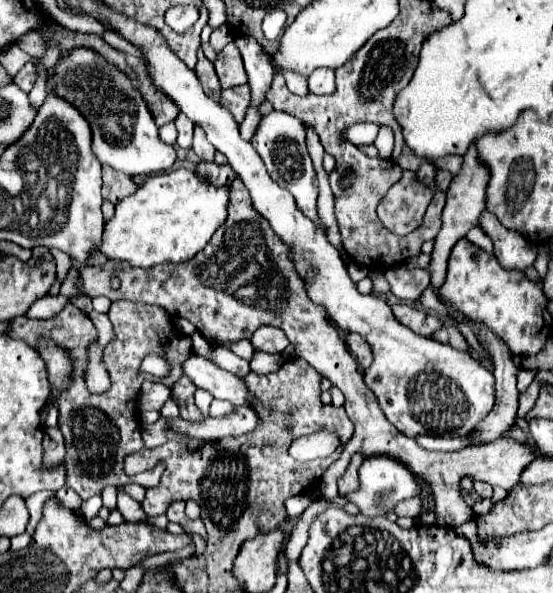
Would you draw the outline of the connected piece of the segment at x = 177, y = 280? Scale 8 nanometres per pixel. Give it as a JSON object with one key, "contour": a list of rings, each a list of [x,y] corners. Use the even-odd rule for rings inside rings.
{"contour":[[[235,178],[229,186],[225,222],[215,230],[209,244],[189,262],[163,262],[153,268],[133,268],[133,272],[123,262],[105,262],[105,266],[99,268],[83,268],[79,276],[83,278],[83,294],[91,298],[107,296],[113,302],[131,300],[163,306],[171,316],[181,316],[195,324],[203,338],[211,344],[239,342],[243,338],[249,340],[259,326],[273,324],[289,336],[297,356],[307,360],[321,376],[329,378],[343,392],[355,434],[347,446],[343,446],[341,458],[329,466],[321,478],[319,488],[325,500],[313,500],[311,508],[301,514],[285,543],[284,555],[289,561],[298,561],[308,540],[309,522],[313,522],[315,514],[327,510],[329,506],[343,508],[347,504],[347,500],[337,494],[337,478],[343,476],[355,452],[363,454],[365,458],[389,456],[405,464],[419,482],[425,482],[431,488],[437,504],[437,516],[441,516],[449,526],[459,526],[473,516],[459,492],[463,476],[487,482],[492,487],[511,490],[517,484],[521,470],[535,458],[529,444],[521,444],[511,438],[499,438],[495,442],[463,448],[459,452],[427,452],[413,438],[397,432],[387,422],[385,414],[381,414],[377,398],[373,398],[373,392],[365,386],[363,376],[357,372],[357,362],[345,350],[345,342],[337,334],[337,328],[329,326],[329,322],[321,318],[321,310],[309,302],[309,296],[305,294],[305,282],[301,282],[301,276],[293,270],[293,262],[289,262],[289,250],[277,242],[277,236],[273,230],[269,230],[269,224],[261,218],[261,214],[257,214],[249,192],[239,178]],[[111,278],[119,278],[117,290],[111,288]]]}

